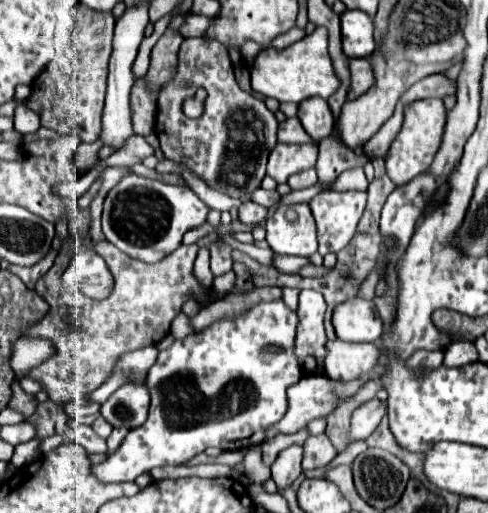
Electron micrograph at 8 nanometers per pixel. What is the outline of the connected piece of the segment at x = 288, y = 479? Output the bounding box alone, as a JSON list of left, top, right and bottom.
[271,444,303,488]

